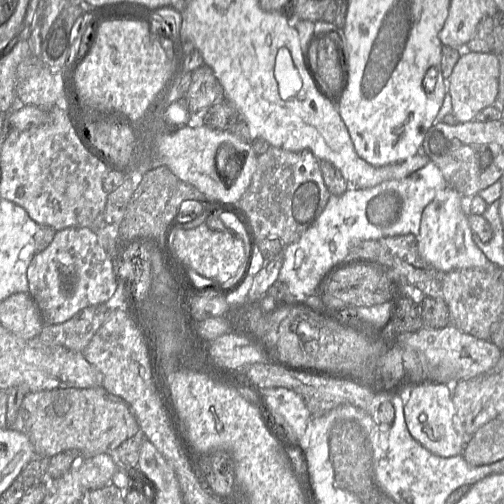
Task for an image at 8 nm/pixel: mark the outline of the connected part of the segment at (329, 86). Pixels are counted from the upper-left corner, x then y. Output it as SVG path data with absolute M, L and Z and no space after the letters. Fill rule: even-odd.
M328 38L311 40L307 57L322 87L332 97L339 97L343 92L345 80L334 43Z

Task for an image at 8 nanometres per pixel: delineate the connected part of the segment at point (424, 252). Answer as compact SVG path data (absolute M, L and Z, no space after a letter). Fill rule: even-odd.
M450 186L439 191L424 208L417 241L422 259L441 271L489 267L493 264L473 240L467 215L467 199Z

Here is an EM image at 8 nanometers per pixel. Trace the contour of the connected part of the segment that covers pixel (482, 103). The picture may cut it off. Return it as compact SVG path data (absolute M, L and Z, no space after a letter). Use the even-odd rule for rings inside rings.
M464 50L447 82L447 93L452 99L452 114L458 123L473 121L484 108L495 105L499 94L500 60L499 55L489 52Z

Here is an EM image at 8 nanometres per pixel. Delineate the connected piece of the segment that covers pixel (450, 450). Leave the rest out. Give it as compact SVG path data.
M422 383L407 391L404 406L407 428L412 437L431 453L440 457L461 455L467 444L464 431L452 400L452 384Z

